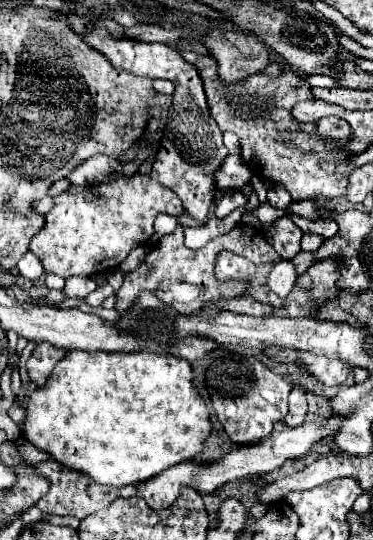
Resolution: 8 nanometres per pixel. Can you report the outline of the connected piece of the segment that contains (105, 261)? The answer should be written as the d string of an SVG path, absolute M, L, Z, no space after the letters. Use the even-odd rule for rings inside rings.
M140 172L131 179L115 179L107 185L91 187L91 197L79 197L77 193L81 191L85 189L73 187L69 193L59 195L55 213L47 213L43 229L33 235L29 243L29 251L41 259L45 271L65 279L115 269L131 249L149 241L153 235L153 221L159 213L175 217L183 213L181 199L171 189L165 189L149 174Z

